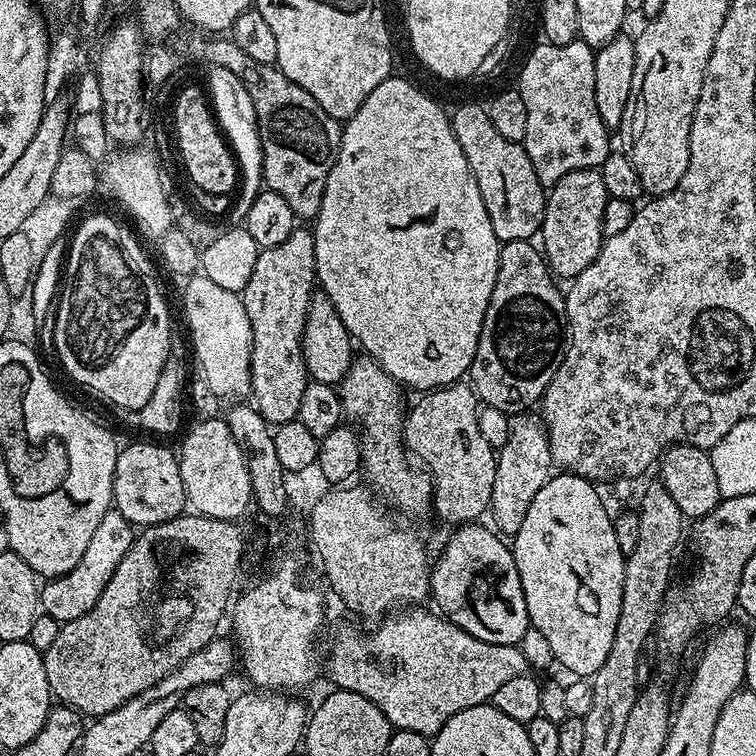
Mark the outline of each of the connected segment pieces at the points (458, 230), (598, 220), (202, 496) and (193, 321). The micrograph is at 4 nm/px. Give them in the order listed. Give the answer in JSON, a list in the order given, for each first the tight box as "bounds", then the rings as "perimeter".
[{"bounds":[311,79,502,390],"perimeter":[[[396,79],[384,80],[382,86],[378,86],[378,90],[374,90],[374,94],[370,94],[370,98],[366,98],[366,102],[362,102],[360,109],[343,125],[338,158],[330,170],[330,178],[326,178],[322,206],[311,229],[316,279],[330,302],[334,302],[334,310],[338,310],[338,318],[342,318],[353,341],[368,351],[365,353],[373,362],[382,366],[382,370],[386,370],[386,374],[390,374],[405,389],[431,390],[457,383],[463,377],[460,375],[463,372],[465,375],[472,367],[472,359],[478,350],[478,338],[482,334],[482,322],[486,318],[486,306],[490,306],[490,294],[494,294],[494,282],[498,278],[502,241],[494,234],[494,226],[490,226],[490,214],[486,214],[486,202],[482,202],[482,190],[478,190],[478,182],[466,162],[466,154],[462,154],[462,146],[458,146],[458,138],[454,138],[449,113],[443,112],[410,81]]]},{"bounds":[538,168,608,278],"perimeter":[[[595,168],[574,170],[574,174],[566,174],[566,178],[547,189],[544,221],[538,240],[553,277],[571,278],[582,274],[582,270],[598,258],[600,247],[606,239],[602,230],[602,210],[606,210],[608,197],[606,182],[602,182],[602,174]]]},{"bounds":[178,418,253,520],"perimeter":[[[217,418],[196,422],[178,447],[182,486],[188,496],[188,504],[199,515],[219,520],[241,519],[240,515],[253,503],[250,470],[246,466],[243,450],[238,446],[234,434],[230,434],[227,419]]]},{"bounds":[184,274,252,398],"perimeter":[[[193,274],[187,277],[184,288],[184,316],[188,319],[188,332],[192,335],[190,348],[194,353],[194,360],[198,363],[198,370],[208,383],[210,389],[218,397],[236,396],[232,398],[244,398],[251,393],[252,379],[250,378],[250,350],[252,349],[252,327],[250,317],[246,314],[246,306],[243,299],[237,293],[230,290],[222,290],[210,282],[210,278],[203,274]]]}]

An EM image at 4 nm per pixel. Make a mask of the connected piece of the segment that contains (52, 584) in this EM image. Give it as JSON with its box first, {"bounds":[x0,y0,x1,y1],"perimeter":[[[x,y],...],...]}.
{"bounds":[39,510,134,624],"perimeter":[[[109,510],[102,514],[102,522],[98,522],[78,566],[74,566],[70,574],[49,579],[39,589],[39,607],[43,615],[59,620],[61,624],[82,618],[82,614],[86,614],[86,610],[90,610],[94,602],[98,602],[102,590],[106,590],[106,582],[110,582],[114,570],[118,570],[118,562],[126,558],[126,550],[130,550],[133,539],[134,525],[122,518],[120,512]]]}

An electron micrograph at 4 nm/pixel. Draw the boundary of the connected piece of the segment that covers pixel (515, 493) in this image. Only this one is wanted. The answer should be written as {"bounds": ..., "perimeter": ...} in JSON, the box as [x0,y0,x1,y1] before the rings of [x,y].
{"bounds":[489,413,553,537],"perimeter":[[[521,413],[511,421],[511,432],[504,447],[497,453],[494,487],[489,504],[495,529],[504,536],[513,537],[522,526],[523,519],[534,497],[552,474],[553,462],[550,454],[548,431],[543,419],[532,416],[533,413]]]}

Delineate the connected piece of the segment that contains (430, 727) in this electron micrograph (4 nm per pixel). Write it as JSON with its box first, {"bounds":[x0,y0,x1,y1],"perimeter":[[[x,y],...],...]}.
{"bounds":[326,606,530,738],"perimeter":[[[405,606],[383,617],[369,636],[348,632],[338,637],[332,653],[326,656],[326,676],[336,683],[333,685],[337,689],[362,694],[362,698],[374,702],[393,729],[429,738],[438,735],[454,714],[470,710],[470,706],[489,703],[505,682],[525,675],[530,668],[517,645],[482,642],[482,638],[466,634],[466,630],[451,620],[432,612],[427,612],[424,606]]]}

